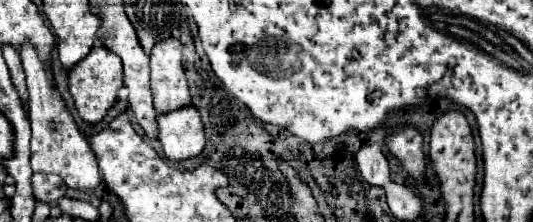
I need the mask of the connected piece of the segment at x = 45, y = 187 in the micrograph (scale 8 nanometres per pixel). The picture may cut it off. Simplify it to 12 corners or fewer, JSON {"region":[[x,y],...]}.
{"region":[[33,174],[35,198],[55,202],[67,186],[57,174]]}

